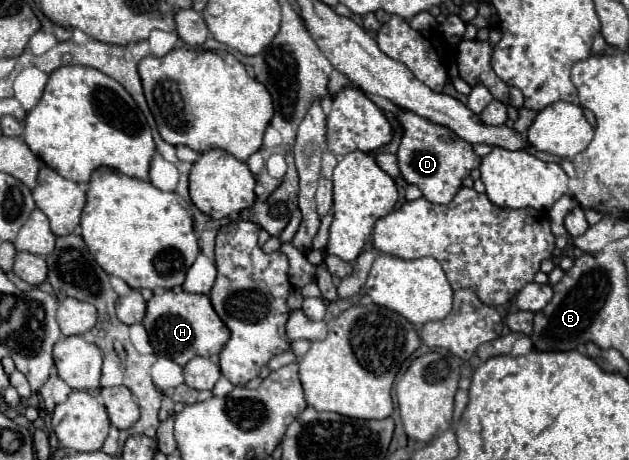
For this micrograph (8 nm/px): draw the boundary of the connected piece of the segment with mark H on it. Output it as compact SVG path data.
M155 291L155 295L147 303L147 315L143 319L143 327L149 333L151 347L155 355L167 357L177 365L187 365L197 355L211 357L219 355L223 345L229 341L231 333L215 313L211 299L207 295L195 295L187 291Z

